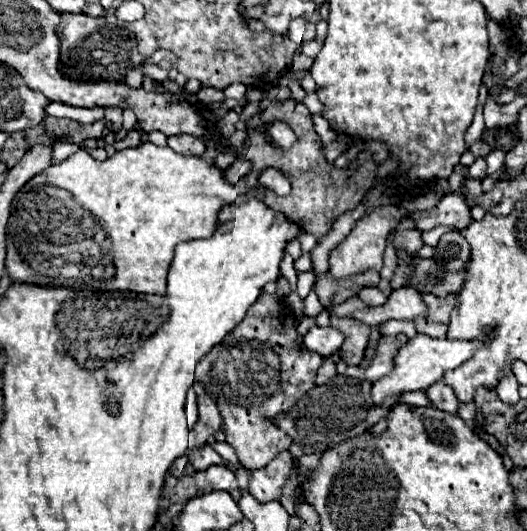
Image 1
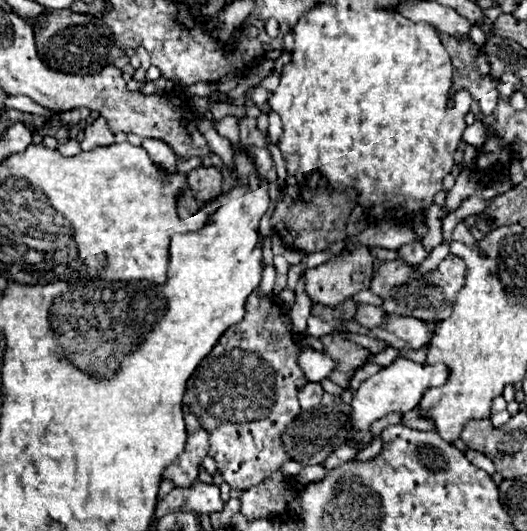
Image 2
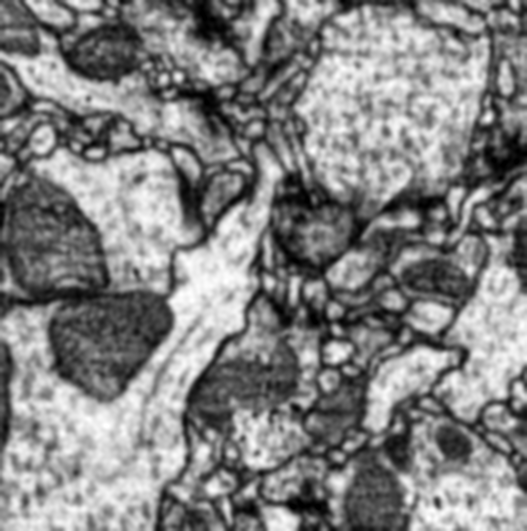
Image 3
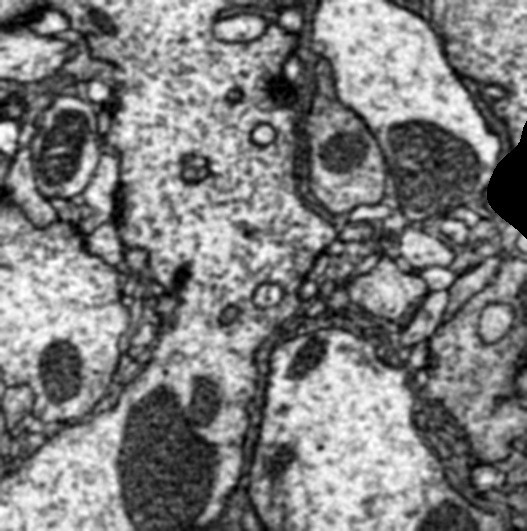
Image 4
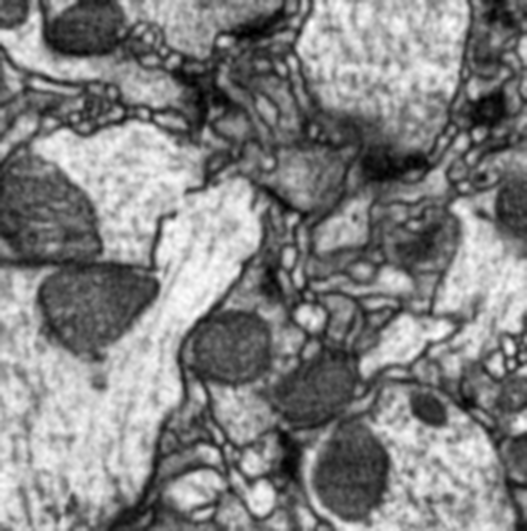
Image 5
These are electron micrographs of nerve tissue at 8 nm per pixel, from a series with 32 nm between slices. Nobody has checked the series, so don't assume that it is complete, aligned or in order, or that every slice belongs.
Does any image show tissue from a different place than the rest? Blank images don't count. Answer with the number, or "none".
4

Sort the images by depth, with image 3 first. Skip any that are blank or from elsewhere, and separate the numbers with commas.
3, 2, 5, 1

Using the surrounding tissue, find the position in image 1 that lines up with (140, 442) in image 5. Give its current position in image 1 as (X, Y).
(145, 491)

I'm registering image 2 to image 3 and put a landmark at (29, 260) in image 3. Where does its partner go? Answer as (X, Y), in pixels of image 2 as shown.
(3, 255)

